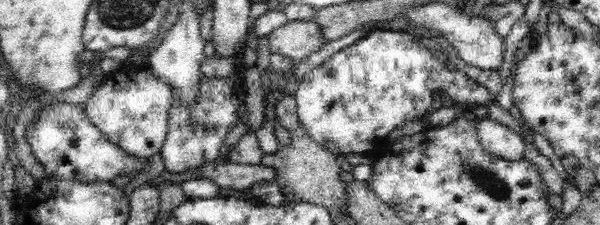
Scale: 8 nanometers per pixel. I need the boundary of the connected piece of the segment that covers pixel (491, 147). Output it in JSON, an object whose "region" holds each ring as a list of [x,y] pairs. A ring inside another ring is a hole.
{"region":[[[491,119],[476,120],[477,137],[486,152],[513,161],[524,158],[524,139],[506,125]]]}

